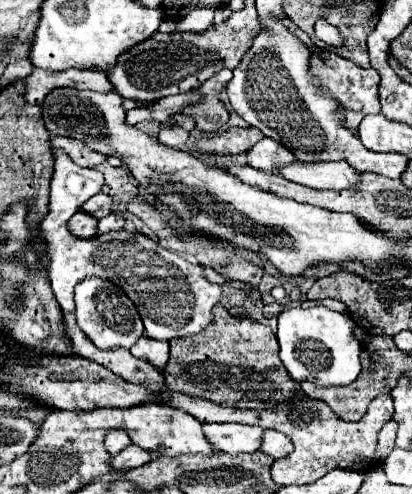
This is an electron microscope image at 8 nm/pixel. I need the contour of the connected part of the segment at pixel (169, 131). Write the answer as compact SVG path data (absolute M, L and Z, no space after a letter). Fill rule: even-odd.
M173 126L173 128L161 128L159 130L159 140L163 140L163 142L167 142L169 146L175 146L175 148L181 148L185 142L187 142L187 138L191 136L191 132L187 132L185 128L179 128L179 126Z

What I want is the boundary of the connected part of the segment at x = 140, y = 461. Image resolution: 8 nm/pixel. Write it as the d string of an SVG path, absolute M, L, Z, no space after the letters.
M129 444L125 450L121 450L115 458L111 458L111 468L113 470L129 470L147 464L153 458L151 452L139 448L137 444Z

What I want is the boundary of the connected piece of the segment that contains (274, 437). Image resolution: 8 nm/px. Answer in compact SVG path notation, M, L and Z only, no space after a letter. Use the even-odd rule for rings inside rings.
M267 430L261 450L265 450L265 454L269 454L273 458L283 458L293 450L293 442L287 436L283 436L281 432Z

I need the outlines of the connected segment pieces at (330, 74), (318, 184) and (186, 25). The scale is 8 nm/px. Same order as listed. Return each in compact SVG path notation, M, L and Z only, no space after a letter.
M313 52L311 56L311 66L313 70L321 76L321 84L331 92L333 98L337 98L347 116L345 116L345 126L351 128L351 130L357 130L359 122L363 120L363 116L371 114L371 112L379 112L381 110L381 104L379 100L379 94L377 94L377 86L379 86L380 76L373 70L363 70L359 66L355 66L351 60L345 60L345 58L339 58L335 52Z
M297 160L281 166L281 176L295 184L321 190L353 190L361 178L361 174L355 172L355 168L351 168L347 162L303 164Z
M193 8L187 16L183 16L177 24L177 32L201 32L213 24L213 8Z

